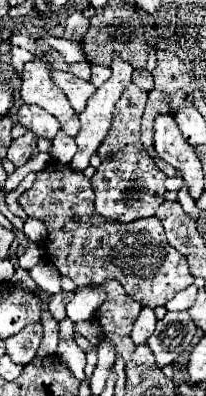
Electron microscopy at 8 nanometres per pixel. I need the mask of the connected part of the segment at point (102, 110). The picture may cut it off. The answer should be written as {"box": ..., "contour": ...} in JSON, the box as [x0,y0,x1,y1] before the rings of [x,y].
{"box":[70,57,134,171],"contour":[[[114,57],[110,69],[112,69],[112,77],[110,77],[110,79],[108,79],[108,81],[106,81],[106,83],[104,83],[104,85],[90,97],[90,101],[88,101],[88,105],[86,105],[86,111],[80,113],[80,123],[82,123],[82,127],[80,127],[80,133],[76,135],[78,151],[76,151],[76,155],[72,157],[72,161],[70,161],[70,167],[72,167],[74,171],[84,171],[84,169],[90,165],[90,157],[96,155],[98,147],[102,145],[102,141],[106,139],[106,135],[108,135],[108,131],[110,131],[112,117],[114,117],[114,115],[112,115],[114,105],[118,103],[122,91],[132,83],[130,75],[132,75],[134,69],[132,69],[130,63],[122,61],[120,57]]]}

